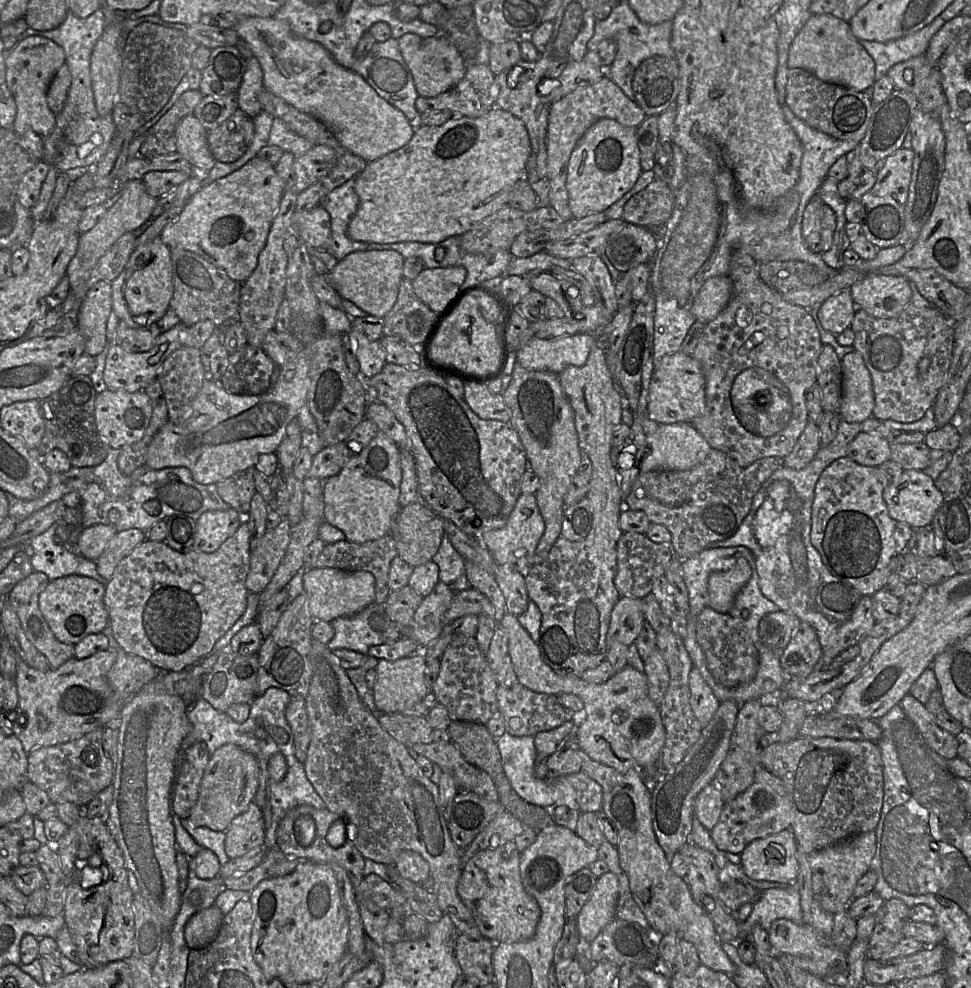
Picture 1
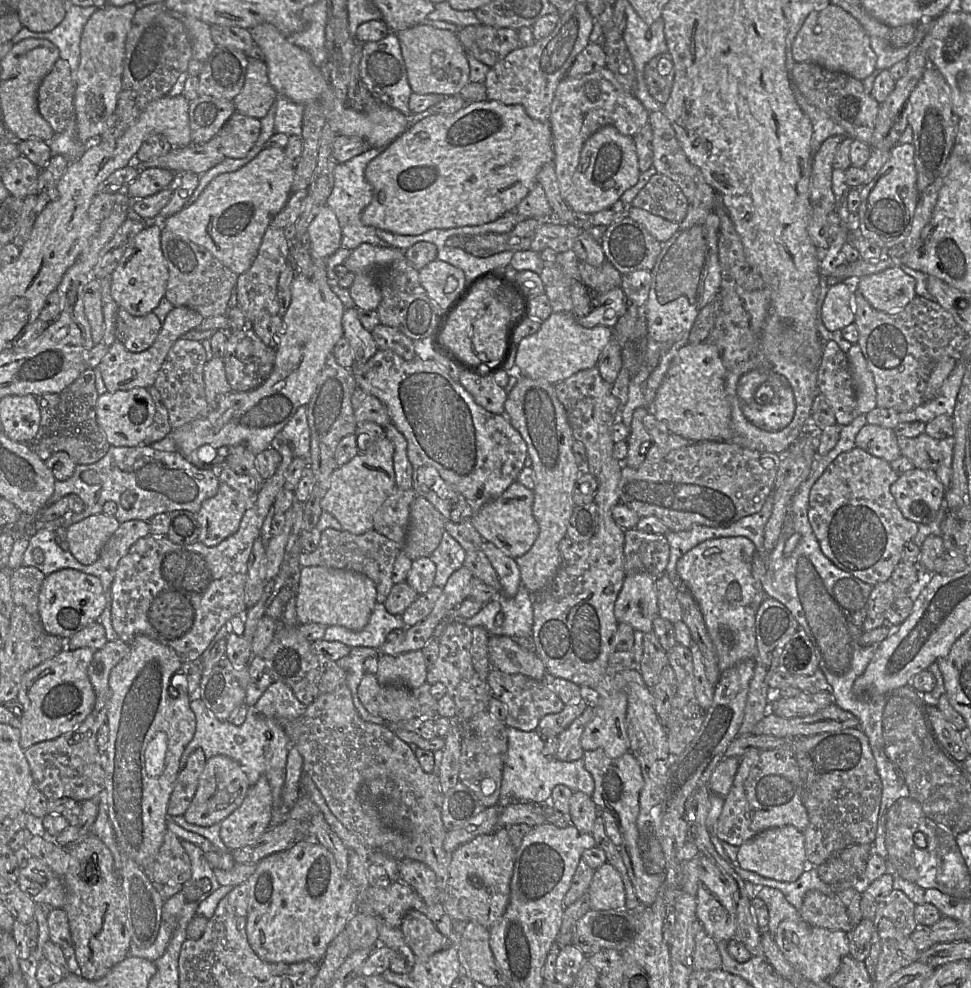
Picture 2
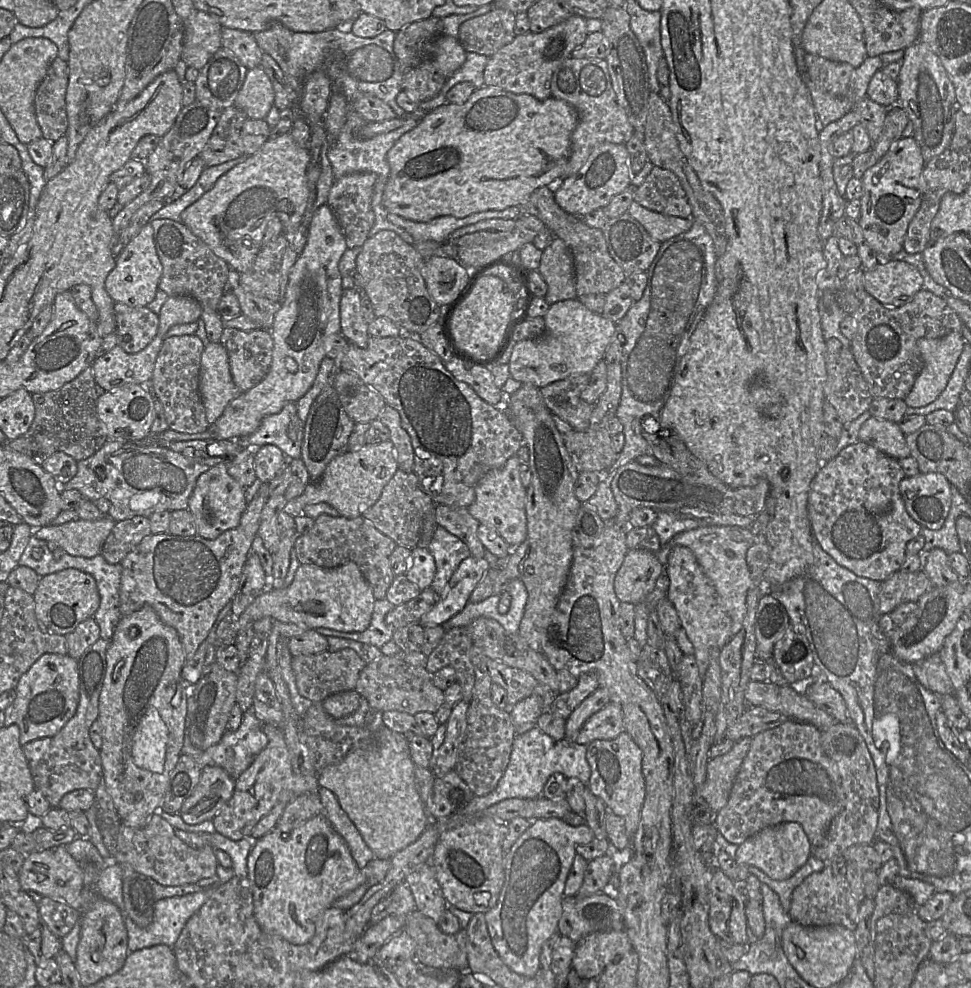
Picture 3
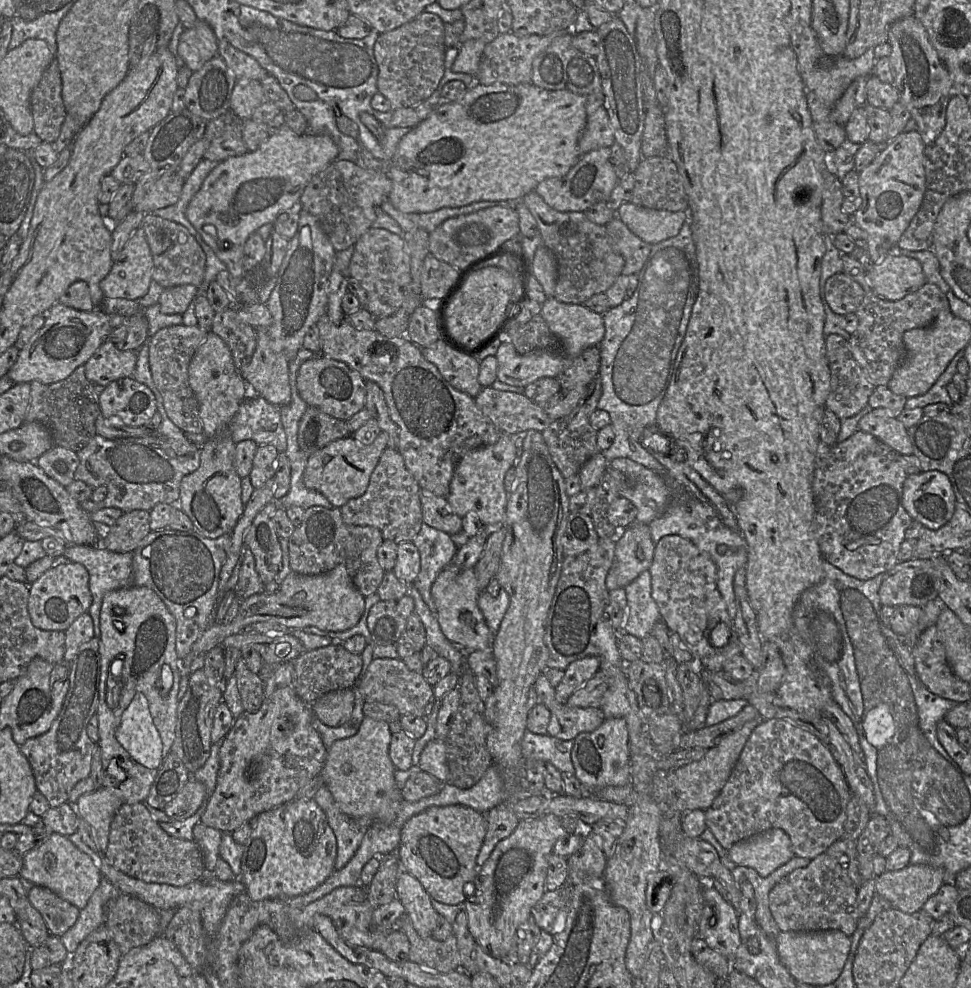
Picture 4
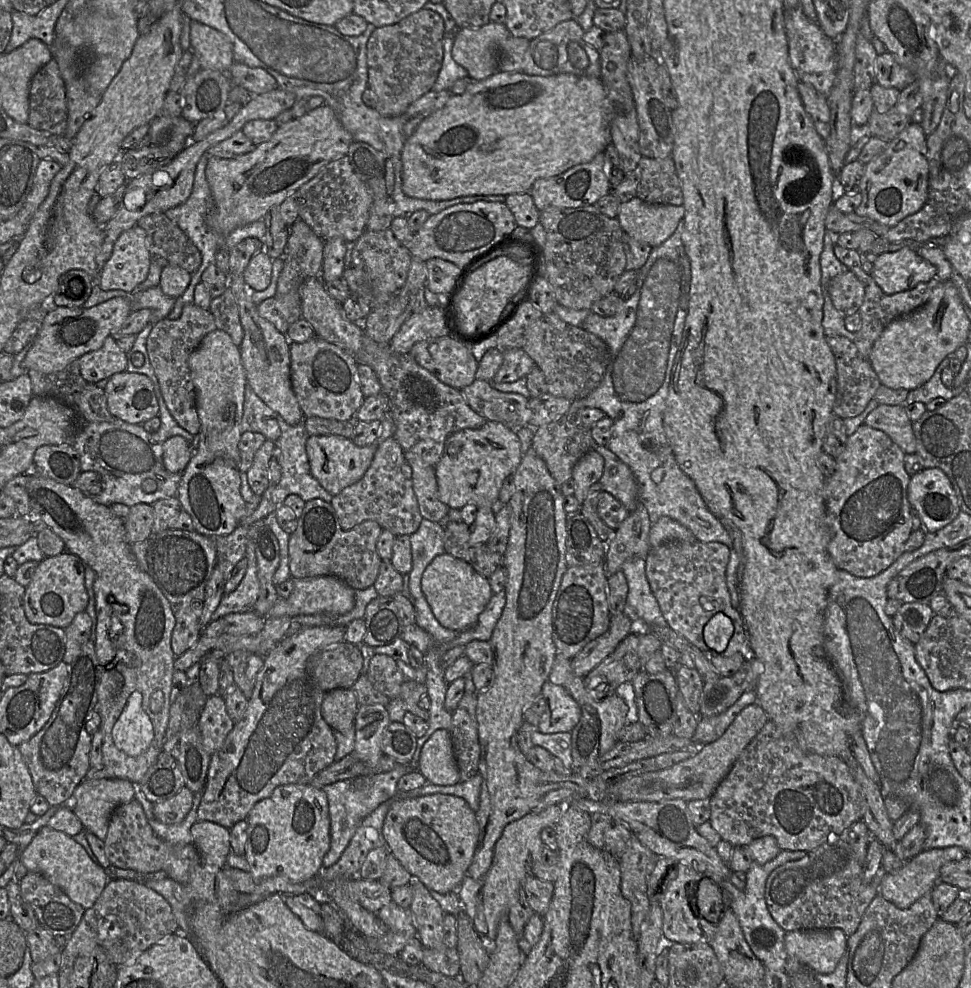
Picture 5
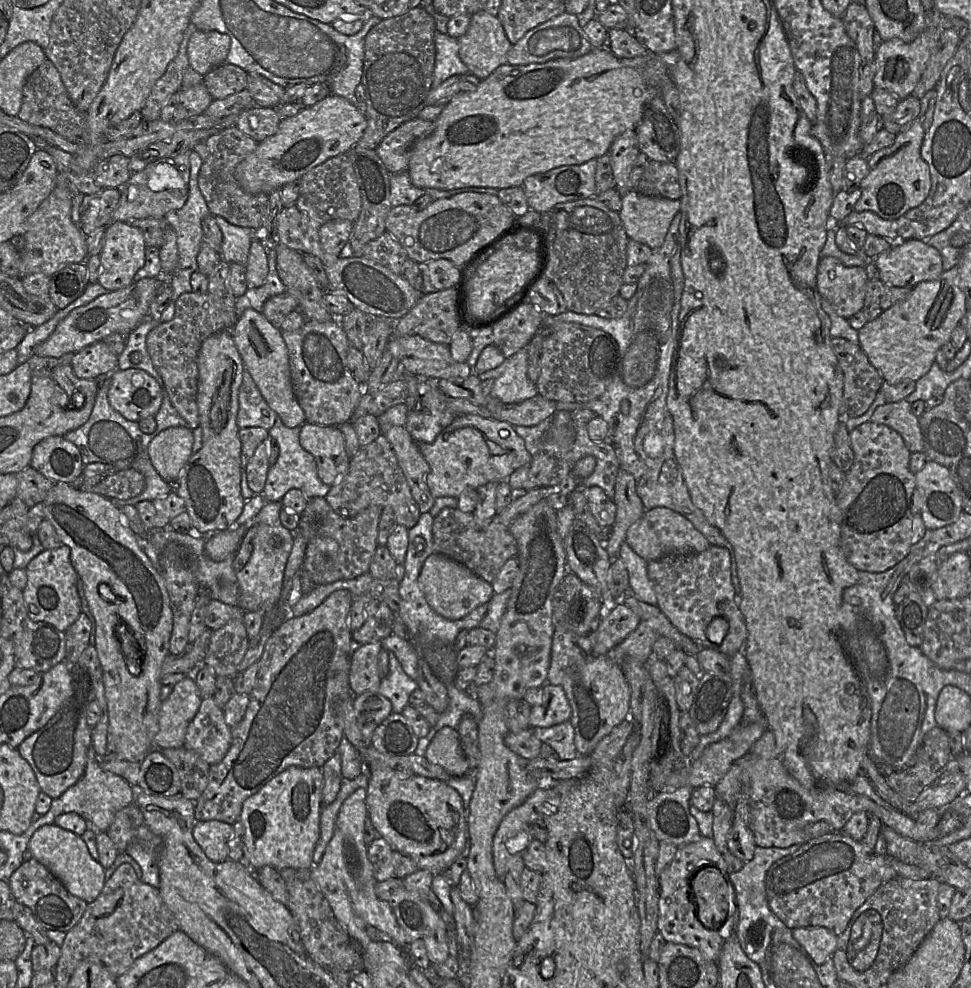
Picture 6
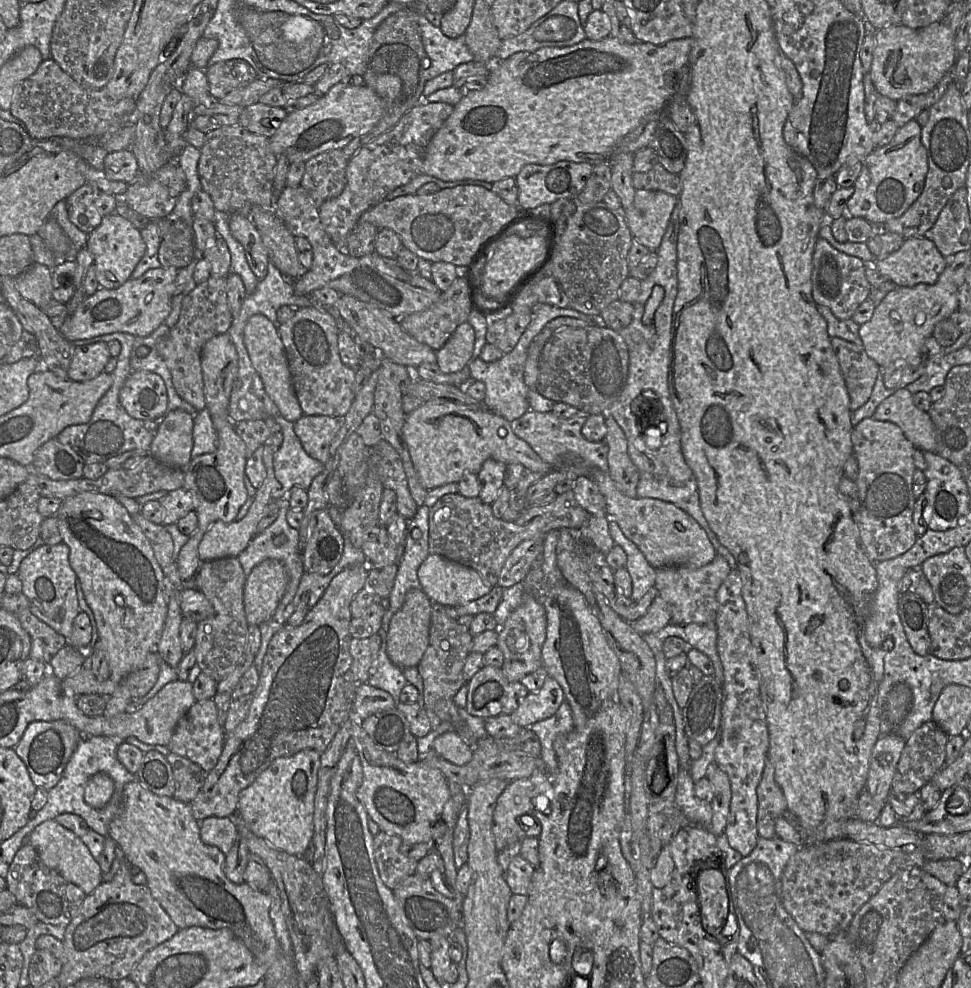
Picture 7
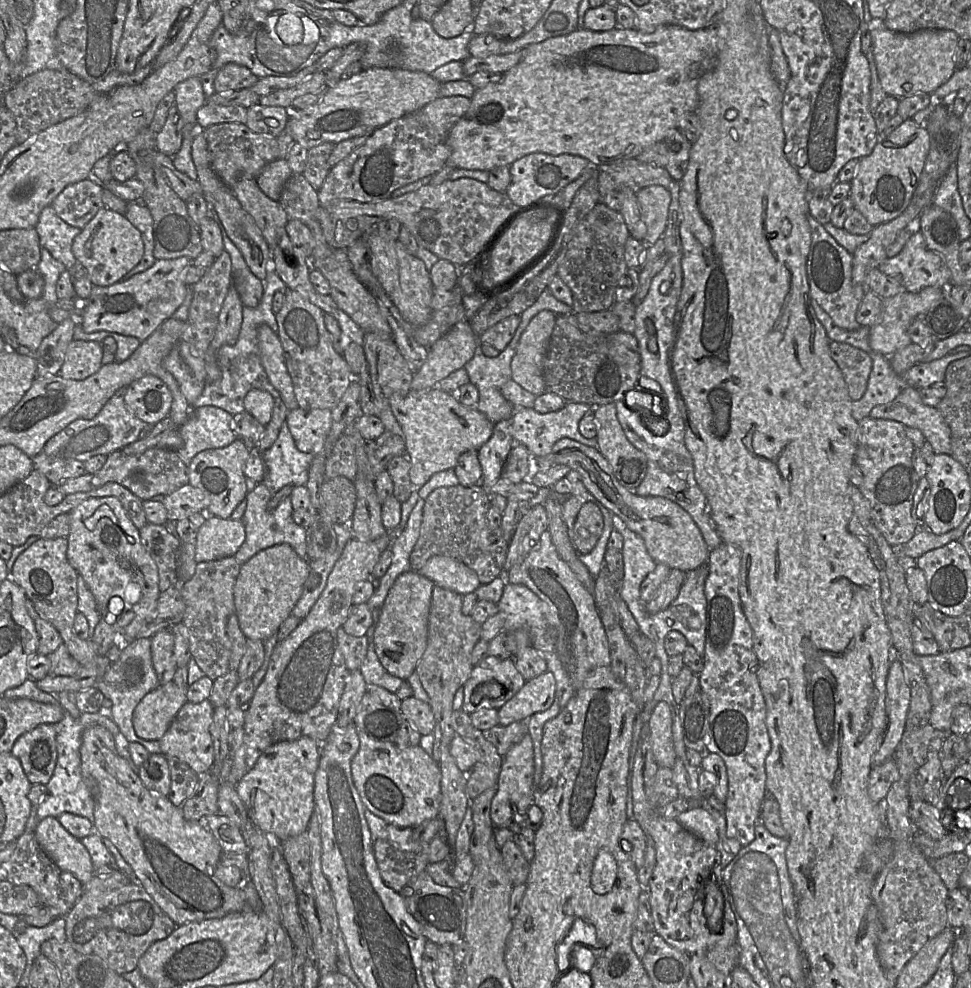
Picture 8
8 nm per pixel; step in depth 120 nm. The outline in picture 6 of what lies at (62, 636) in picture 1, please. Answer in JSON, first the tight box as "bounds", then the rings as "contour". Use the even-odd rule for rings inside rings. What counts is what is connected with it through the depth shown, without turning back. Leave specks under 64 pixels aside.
{"bounds":[22,545,82,632],"contour":[[[61,545],[56,549],[44,549],[25,570],[27,584],[22,591],[28,617],[34,622],[47,622],[65,632],[82,612],[77,591],[78,575],[71,563],[69,547]]]}

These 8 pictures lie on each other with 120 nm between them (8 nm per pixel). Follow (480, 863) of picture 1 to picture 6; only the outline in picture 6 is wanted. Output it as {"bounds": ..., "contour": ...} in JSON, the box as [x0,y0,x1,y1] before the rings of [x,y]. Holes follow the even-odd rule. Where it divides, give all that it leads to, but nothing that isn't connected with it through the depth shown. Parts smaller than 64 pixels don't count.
{"bounds":[366,767,467,875],"contour":[[[390,767],[368,770],[369,784],[366,798],[368,816],[379,835],[387,840],[394,851],[413,859],[418,869],[428,870],[433,875],[447,871],[462,853],[467,841],[467,812],[458,792],[438,779],[419,775],[402,779],[398,771]]]}

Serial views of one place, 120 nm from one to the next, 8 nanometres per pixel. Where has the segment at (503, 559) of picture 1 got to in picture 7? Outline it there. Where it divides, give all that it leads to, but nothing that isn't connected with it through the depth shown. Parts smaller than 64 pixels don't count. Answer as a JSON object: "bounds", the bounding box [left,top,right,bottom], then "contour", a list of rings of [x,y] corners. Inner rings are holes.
{"bounds":[403,400,554,490],"contour":[[[445,400],[426,401],[416,410],[405,415],[403,435],[419,481],[426,490],[449,483],[458,483],[465,473],[478,474],[483,463],[489,458],[506,465],[522,464],[526,470],[540,474],[554,470],[550,464],[540,458],[526,441],[514,433],[511,422],[486,408],[467,408],[464,405]]]}

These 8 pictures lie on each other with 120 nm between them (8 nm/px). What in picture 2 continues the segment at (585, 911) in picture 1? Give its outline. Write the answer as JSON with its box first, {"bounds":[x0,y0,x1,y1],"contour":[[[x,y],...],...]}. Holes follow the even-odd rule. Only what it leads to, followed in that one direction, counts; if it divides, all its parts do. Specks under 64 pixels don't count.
{"bounds":[588,861,626,910],"contour":[[[608,861],[594,871],[588,895],[592,910],[625,908],[626,894],[622,876]]]}

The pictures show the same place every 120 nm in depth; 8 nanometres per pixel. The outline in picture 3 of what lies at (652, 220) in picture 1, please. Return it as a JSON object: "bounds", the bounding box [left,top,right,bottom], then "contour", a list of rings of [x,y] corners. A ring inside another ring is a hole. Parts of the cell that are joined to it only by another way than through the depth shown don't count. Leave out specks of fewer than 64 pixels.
{"bounds":[633,166,692,218],"contour":[[[654,166],[636,189],[633,200],[664,215],[690,218],[692,208],[678,177],[668,169]]]}

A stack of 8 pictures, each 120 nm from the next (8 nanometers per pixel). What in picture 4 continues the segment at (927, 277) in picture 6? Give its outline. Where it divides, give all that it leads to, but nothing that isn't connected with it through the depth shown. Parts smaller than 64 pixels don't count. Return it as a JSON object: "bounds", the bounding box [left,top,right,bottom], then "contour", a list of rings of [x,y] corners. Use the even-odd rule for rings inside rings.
{"bounds":[867,254,927,301],"contour":[[[890,254],[874,264],[867,273],[867,280],[877,295],[890,301],[916,292],[927,282],[918,260]]]}

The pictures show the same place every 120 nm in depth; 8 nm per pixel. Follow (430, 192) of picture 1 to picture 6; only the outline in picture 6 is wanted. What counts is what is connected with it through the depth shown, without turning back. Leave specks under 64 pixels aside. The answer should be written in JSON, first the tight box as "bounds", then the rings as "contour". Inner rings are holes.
{"bounds":[408,47,678,189],"contour":[[[603,47],[592,49],[576,59],[501,65],[482,80],[475,91],[455,95],[435,119],[433,132],[413,145],[408,164],[410,180],[414,186],[422,189],[522,187],[529,176],[598,159],[609,153],[619,135],[637,127],[650,99],[663,94],[663,82],[668,80],[670,68],[678,59],[676,50],[624,59]]]}

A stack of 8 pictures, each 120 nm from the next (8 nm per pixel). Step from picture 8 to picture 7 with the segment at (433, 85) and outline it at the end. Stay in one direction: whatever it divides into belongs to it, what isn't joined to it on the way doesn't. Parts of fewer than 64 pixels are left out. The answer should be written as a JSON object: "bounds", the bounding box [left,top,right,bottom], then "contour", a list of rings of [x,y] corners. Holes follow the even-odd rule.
{"bounds":[269,81,384,163],"contour":[[[342,81],[331,87],[325,95],[321,96],[313,104],[288,114],[276,133],[269,138],[270,148],[277,157],[281,154],[286,155],[289,163],[295,161],[306,162],[323,152],[343,149],[355,137],[360,136],[363,132],[376,125],[382,118],[383,113],[384,103],[373,89],[364,84],[354,86]]]}

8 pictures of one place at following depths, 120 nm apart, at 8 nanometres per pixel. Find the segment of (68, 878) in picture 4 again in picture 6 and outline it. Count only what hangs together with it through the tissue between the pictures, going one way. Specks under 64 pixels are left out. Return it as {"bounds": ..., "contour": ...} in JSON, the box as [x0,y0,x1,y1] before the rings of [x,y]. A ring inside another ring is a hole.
{"bounds":[27,824,105,904],"contour":[[[55,824],[38,828],[31,836],[27,851],[32,858],[45,866],[72,895],[81,898],[87,904],[93,902],[101,893],[105,880],[105,870],[95,861],[80,836],[64,830]]]}

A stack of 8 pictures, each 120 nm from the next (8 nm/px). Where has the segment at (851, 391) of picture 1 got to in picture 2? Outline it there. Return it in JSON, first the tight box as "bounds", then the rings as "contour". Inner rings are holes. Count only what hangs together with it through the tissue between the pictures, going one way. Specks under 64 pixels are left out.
{"bounds":[847,344,877,415],"contour":[[[852,344],[847,358],[854,381],[859,414],[867,415],[877,407],[874,377],[861,351],[860,346]]]}

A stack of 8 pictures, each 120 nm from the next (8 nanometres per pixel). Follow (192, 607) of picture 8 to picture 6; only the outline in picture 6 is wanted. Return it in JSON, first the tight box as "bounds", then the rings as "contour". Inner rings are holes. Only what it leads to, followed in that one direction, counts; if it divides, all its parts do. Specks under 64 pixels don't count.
{"bounds":[203,619,249,679],"contour":[[[233,619],[223,627],[213,630],[203,663],[213,668],[218,676],[232,679],[239,674],[238,665],[249,646],[243,620]]]}

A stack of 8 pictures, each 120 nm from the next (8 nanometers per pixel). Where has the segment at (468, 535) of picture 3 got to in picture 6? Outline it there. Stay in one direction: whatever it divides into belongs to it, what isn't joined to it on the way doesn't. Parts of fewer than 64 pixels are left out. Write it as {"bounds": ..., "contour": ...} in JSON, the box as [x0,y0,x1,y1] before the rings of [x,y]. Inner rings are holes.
{"bounds":[378,412,435,512],"contour":[[[386,412],[378,416],[378,421],[381,434],[392,447],[420,512],[430,512],[435,501],[426,483],[430,467],[420,453],[416,441],[404,426],[392,425],[386,418]]]}

